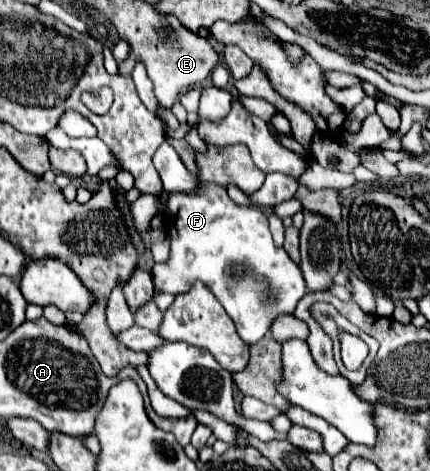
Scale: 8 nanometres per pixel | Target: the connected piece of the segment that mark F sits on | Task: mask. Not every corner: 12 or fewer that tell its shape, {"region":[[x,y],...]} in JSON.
{"region":[[222,185],[170,195],[158,291],[194,279],[246,343],[306,293],[266,215]]}

